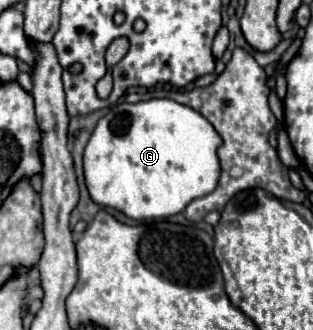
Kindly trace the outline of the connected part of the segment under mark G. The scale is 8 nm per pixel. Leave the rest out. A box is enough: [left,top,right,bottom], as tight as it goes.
[84,99,222,221]

